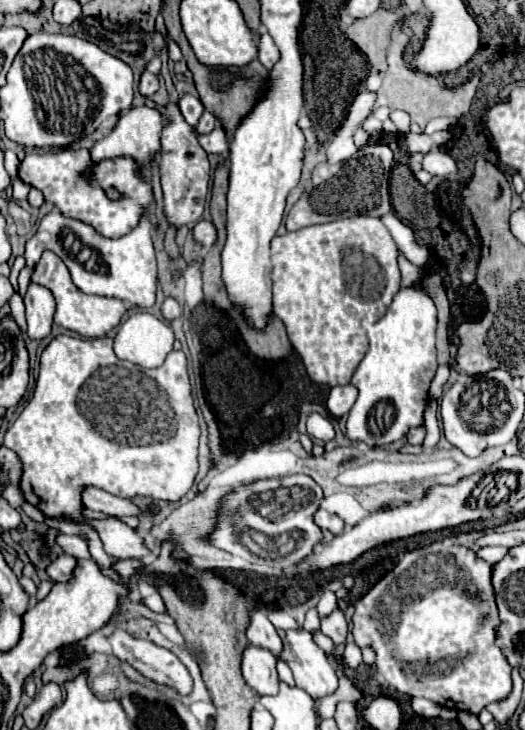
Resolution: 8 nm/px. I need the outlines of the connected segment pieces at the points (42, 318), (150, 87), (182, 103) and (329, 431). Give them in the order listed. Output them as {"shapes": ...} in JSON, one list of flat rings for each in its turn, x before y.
{"shapes":[[[30,284,26,298,26,320,28,320,28,336,36,342,44,340,52,332,52,318,54,318,54,296,48,288]],[[144,72,142,78,140,78,138,90,140,90,142,96,152,96,158,90,158,76,154,76,150,72]],[[184,94,184,96,178,100,178,106,180,106,182,116,186,118,186,122,188,122,190,126,196,126,198,120,200,120,200,116,202,116,202,112,204,112,202,102,200,102,196,96,192,96,192,94]],[[318,414,308,420,308,434,310,434,310,436,316,436,316,438,320,438,320,440,324,440,324,442,328,442,328,440,332,440,332,438,336,436,334,426,332,426,326,418,322,418,322,416,318,416]]]}

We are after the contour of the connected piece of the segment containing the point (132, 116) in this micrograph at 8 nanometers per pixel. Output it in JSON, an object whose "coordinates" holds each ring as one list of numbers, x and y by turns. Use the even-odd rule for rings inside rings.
{"coordinates":[[148,106,130,108,126,114,120,116,120,120,114,126,114,130,108,136,104,136,102,140,98,140,90,148,92,160,98,162,98,160,104,160,104,158,114,158,114,156,132,156,144,168,144,164,148,160,158,156,158,150,160,150,160,130,162,128,164,128,164,116,158,110,148,108]]}

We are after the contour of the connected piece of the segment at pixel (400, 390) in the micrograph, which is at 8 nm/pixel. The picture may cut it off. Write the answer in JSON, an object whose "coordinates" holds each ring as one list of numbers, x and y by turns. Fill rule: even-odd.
{"coordinates":[[402,288,390,308,386,310,386,314,382,318,376,320,376,324,368,330,368,338,370,338,370,350,366,352,366,356,362,358,360,366,356,368,354,376,352,376,352,384,358,388,358,400,352,406,350,414,348,414,348,430,346,436,350,440,356,442,364,442,368,446,386,446,392,442,398,442,400,438,406,436,406,432,410,428,418,428,424,424,424,410,426,404,430,400,430,384,436,376,438,370,438,360,436,360,436,306,432,302,432,298,428,294,424,294,420,288],[382,400,390,400,396,408,392,422,388,424,388,420,380,420,372,418,372,410,382,402]]}

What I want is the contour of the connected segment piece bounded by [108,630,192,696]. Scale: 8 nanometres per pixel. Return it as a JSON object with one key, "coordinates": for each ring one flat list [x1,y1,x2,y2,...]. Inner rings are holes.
{"coordinates":[[116,630,112,636,108,636,108,642,112,644,112,650,114,650,116,658,120,658,122,662,134,666,144,678,152,680,154,684,174,688,174,692,178,692,178,694,182,694,182,696,190,694,190,690,192,690,192,676,188,674,188,668,178,660,178,656,172,654,170,650,160,648,160,646,156,646,154,642,148,642,148,640,132,638,132,636,126,634,124,630]]}

